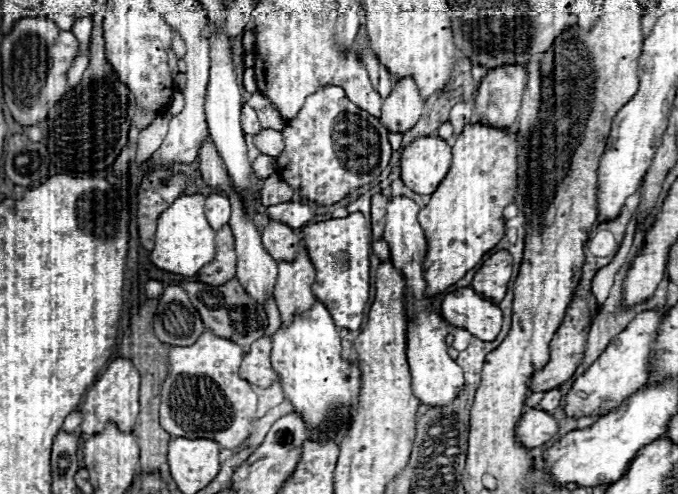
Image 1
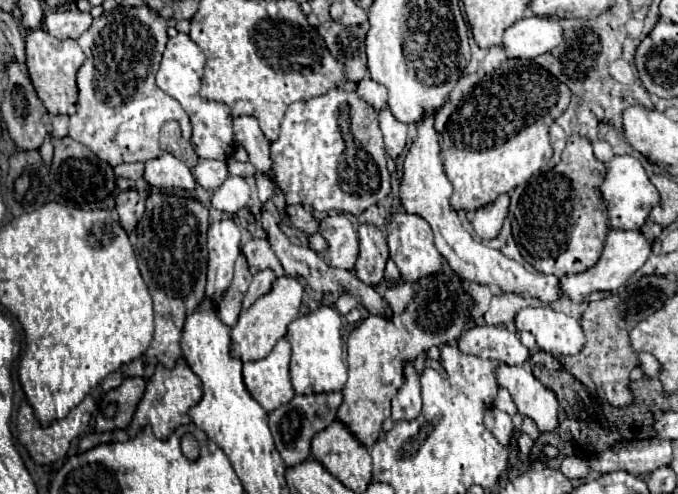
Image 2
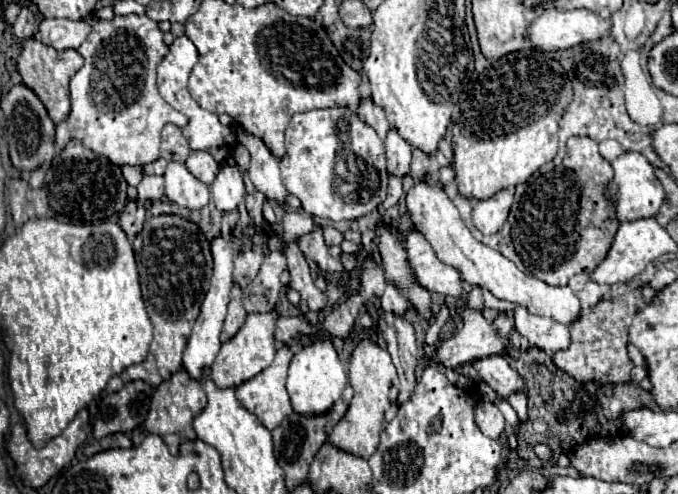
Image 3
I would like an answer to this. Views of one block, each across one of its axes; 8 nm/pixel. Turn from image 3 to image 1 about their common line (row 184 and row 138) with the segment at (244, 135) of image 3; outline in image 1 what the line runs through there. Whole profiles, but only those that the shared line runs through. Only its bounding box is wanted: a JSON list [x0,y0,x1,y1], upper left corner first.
[254,128,284,158]

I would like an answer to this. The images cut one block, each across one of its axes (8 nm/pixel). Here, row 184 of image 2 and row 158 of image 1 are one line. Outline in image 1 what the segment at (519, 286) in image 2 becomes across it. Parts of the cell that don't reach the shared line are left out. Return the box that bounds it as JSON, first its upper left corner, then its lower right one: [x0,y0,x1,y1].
[402,136,450,194]

